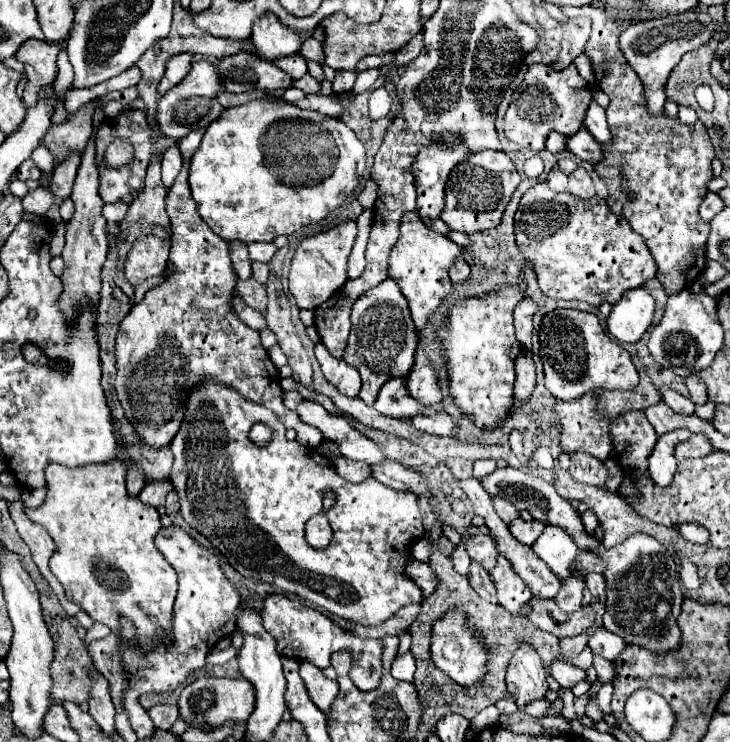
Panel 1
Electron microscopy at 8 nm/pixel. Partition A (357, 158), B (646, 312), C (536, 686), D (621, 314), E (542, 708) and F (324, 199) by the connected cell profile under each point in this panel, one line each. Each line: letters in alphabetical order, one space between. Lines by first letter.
A F
B D
C
E

